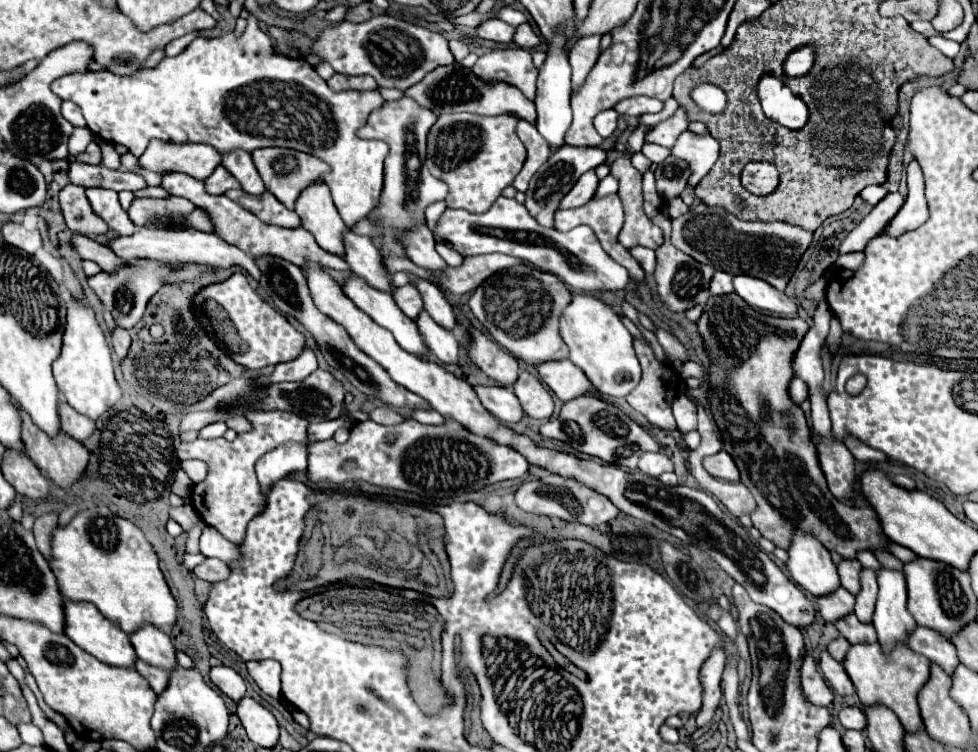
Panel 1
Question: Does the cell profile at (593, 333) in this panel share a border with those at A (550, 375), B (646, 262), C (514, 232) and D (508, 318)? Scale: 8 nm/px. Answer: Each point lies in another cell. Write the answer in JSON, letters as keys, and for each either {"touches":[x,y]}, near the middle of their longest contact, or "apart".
{"A":{"touches":[583,373]},"B":"apart","C":{"touches":[582,291]},"D":{"touches":[558,326]}}

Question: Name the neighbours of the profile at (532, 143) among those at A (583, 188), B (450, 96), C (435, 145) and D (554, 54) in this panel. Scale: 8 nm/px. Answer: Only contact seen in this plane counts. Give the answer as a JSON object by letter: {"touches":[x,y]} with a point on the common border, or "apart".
{"A":"apart","B":{"touches":[529,122]},"C":{"touches":[525,149]},"D":{"touches":[542,137]}}

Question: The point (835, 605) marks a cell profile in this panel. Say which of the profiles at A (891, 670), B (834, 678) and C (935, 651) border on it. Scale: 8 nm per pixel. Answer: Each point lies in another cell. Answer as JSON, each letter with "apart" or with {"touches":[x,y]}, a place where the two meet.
{"A":"apart","B":"apart","C":"apart"}

